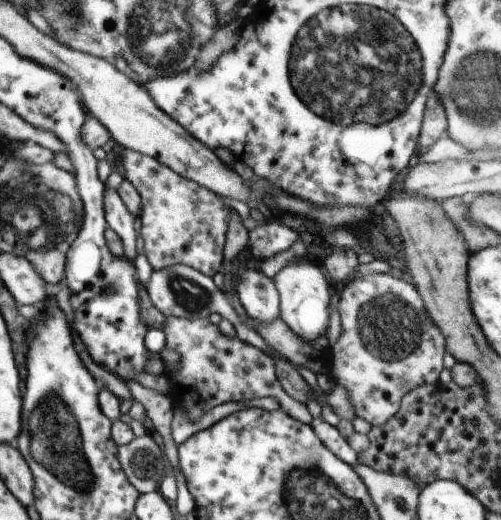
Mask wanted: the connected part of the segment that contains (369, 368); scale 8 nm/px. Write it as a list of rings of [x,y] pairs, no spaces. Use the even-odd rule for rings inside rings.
[[[355,275],[339,295],[338,310],[342,318],[342,334],[328,351],[332,378],[349,392],[357,418],[368,421],[371,427],[385,425],[398,412],[402,399],[410,391],[439,382],[447,351],[444,337],[428,316],[416,287],[396,275]]]

